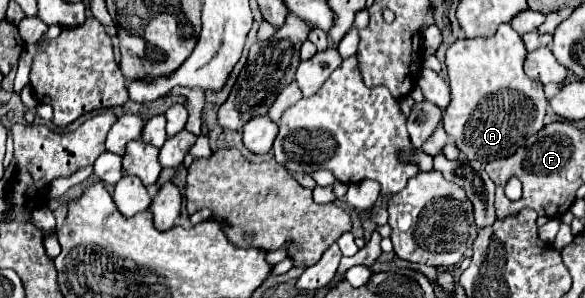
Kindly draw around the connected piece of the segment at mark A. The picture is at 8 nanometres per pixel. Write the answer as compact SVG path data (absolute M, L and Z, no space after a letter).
M509 23L487 39L457 39L447 49L451 103L445 109L443 127L467 159L489 163L509 157L543 127L547 107L543 83L525 75L525 57L525 43Z

